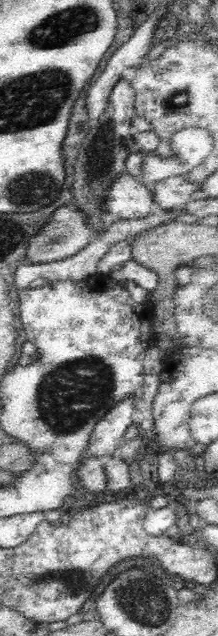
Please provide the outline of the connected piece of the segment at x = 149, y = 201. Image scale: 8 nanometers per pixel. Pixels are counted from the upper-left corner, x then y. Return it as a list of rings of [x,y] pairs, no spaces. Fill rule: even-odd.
[[[126,173],[118,177],[109,192],[107,209],[109,210],[108,213],[115,215],[118,220],[145,219],[151,217],[159,210],[155,199],[155,191],[150,191],[140,179]]]

